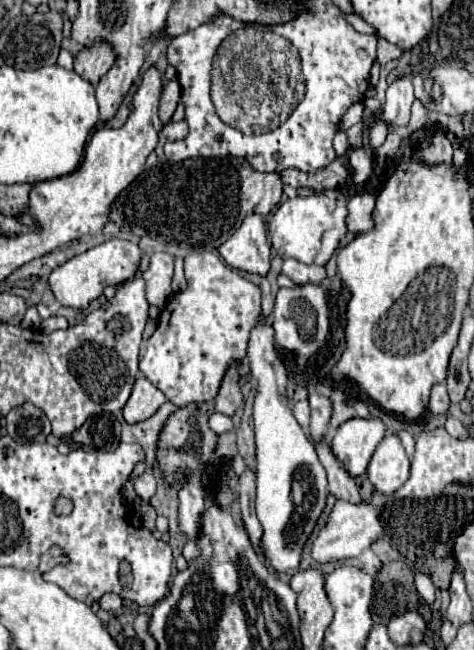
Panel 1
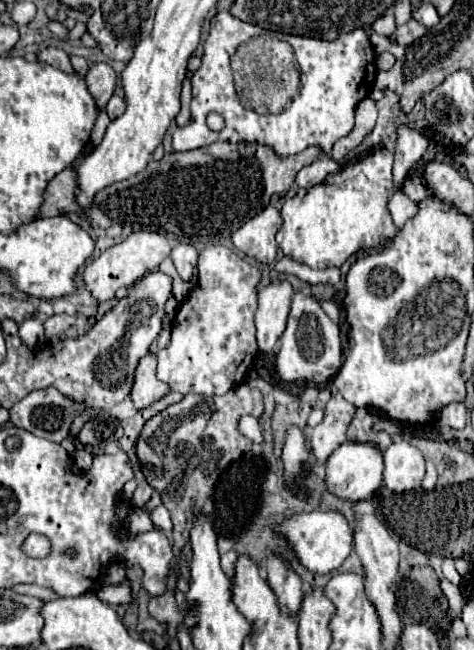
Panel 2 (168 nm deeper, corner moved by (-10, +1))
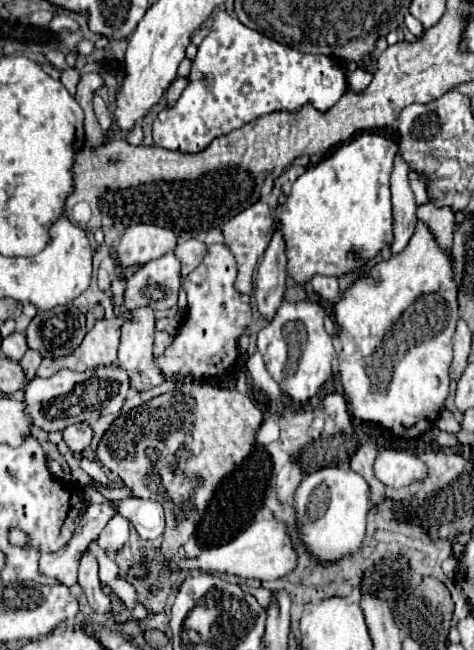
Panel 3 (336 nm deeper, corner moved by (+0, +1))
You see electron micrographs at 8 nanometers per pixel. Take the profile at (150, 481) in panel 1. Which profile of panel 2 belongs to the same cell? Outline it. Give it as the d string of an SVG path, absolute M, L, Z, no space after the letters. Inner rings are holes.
M144 481L144 483L134 491L134 505L136 505L136 507L144 507L146 501L152 497L152 493L154 493L154 489L150 487L148 481Z

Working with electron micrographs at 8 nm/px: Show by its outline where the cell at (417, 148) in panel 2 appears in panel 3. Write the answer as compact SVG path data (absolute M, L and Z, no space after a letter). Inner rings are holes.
M396 155L396 161L394 161L390 189L392 189L392 203L394 203L392 255L396 255L396 253L402 253L404 245L408 245L408 241L416 229L416 221L418 221L414 193L408 183L408 165L400 155Z

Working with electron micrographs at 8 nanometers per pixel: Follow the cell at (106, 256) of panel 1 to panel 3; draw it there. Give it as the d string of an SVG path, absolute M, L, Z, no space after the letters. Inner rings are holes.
M158 225L128 227L118 245L118 259L122 263L122 269L146 265L148 261L174 251L176 241L178 237L176 233L172 233L172 229L164 229Z

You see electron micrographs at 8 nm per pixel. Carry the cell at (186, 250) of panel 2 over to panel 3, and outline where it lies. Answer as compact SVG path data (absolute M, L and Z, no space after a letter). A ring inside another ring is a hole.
M188 239L184 243L178 243L174 253L182 263L182 277L186 277L196 265L200 265L200 261L204 259L204 253L208 253L208 247L198 239Z

